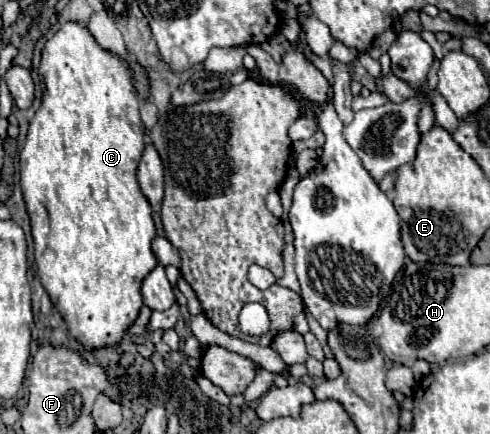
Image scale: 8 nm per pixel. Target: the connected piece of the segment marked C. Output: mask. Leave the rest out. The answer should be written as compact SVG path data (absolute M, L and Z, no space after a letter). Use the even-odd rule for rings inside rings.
M76 22L64 24L44 46L42 50L42 62L40 62L40 74L44 76L44 96L42 96L42 106L38 108L36 116L30 122L30 130L26 136L26 144L20 152L20 184L26 200L26 208L30 214L32 222L32 238L34 238L34 254L36 254L36 266L38 266L38 276L40 282L50 296L52 304L58 308L62 318L68 322L70 334L86 348L86 350L98 350L100 346L116 346L122 342L124 334L128 332L128 326L138 318L140 308L142 308L142 294L140 286L142 280L158 266L158 260L152 252L152 240L156 238L156 228L152 220L152 208L148 198L144 198L138 180L136 180L136 168L144 152L144 124L140 120L138 112L138 98L130 80L130 72L124 68L124 60L102 50L98 42L92 38L92 34Z

